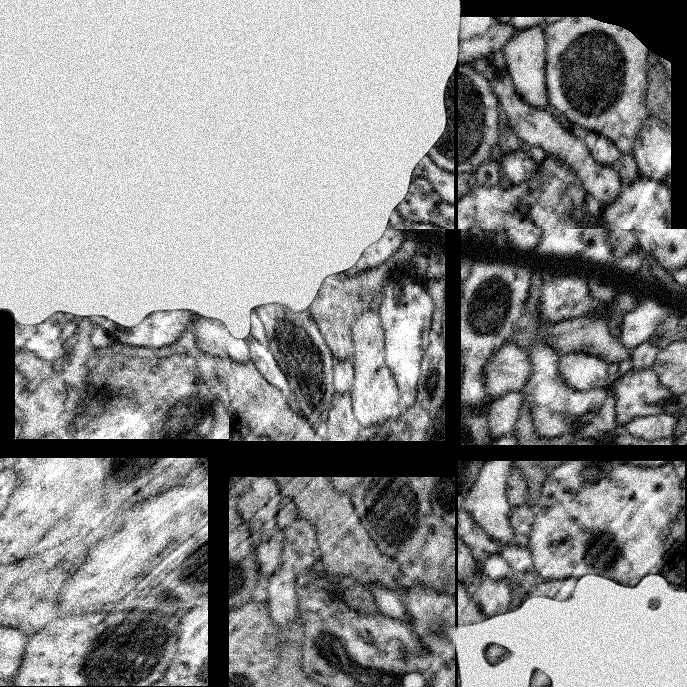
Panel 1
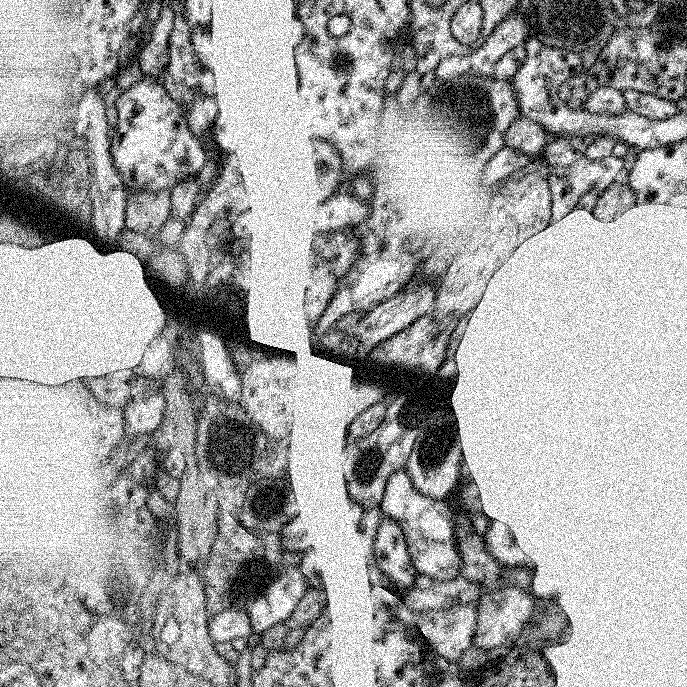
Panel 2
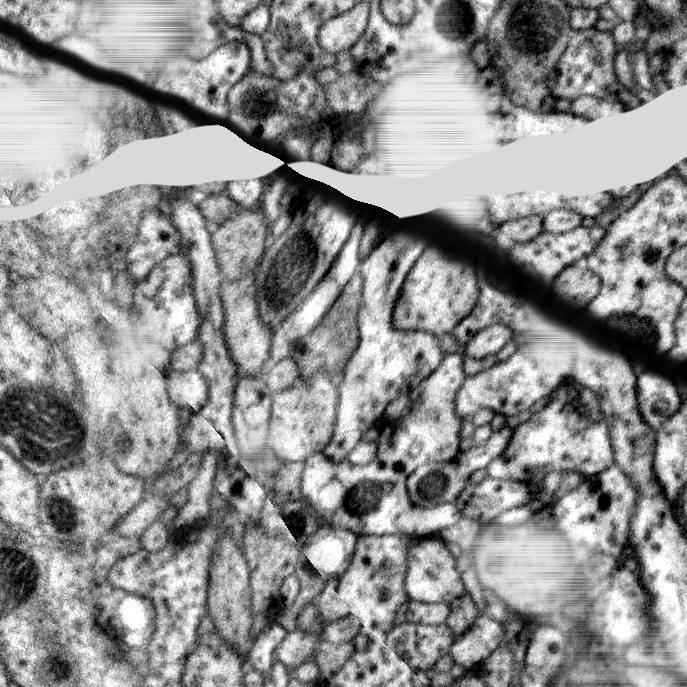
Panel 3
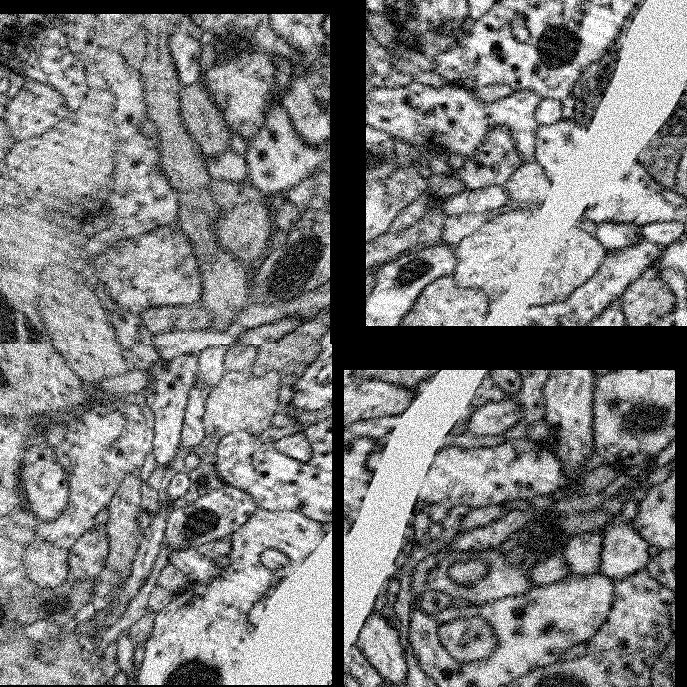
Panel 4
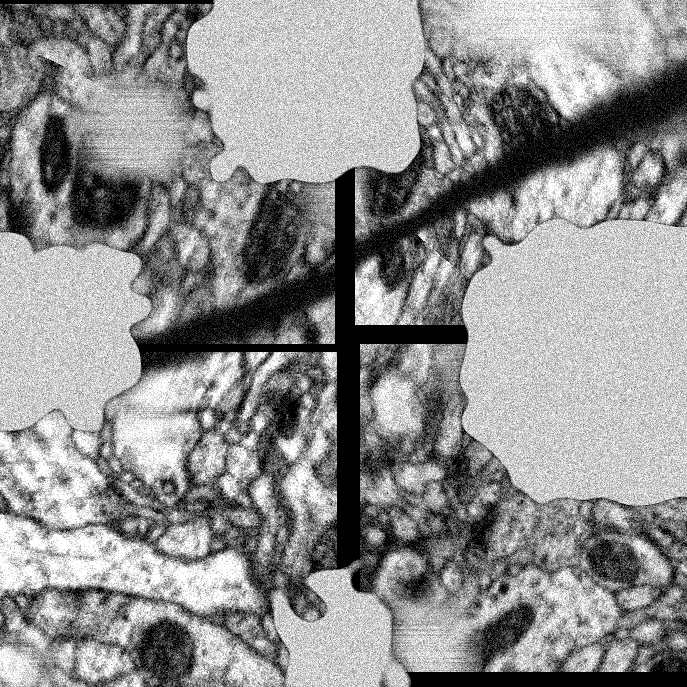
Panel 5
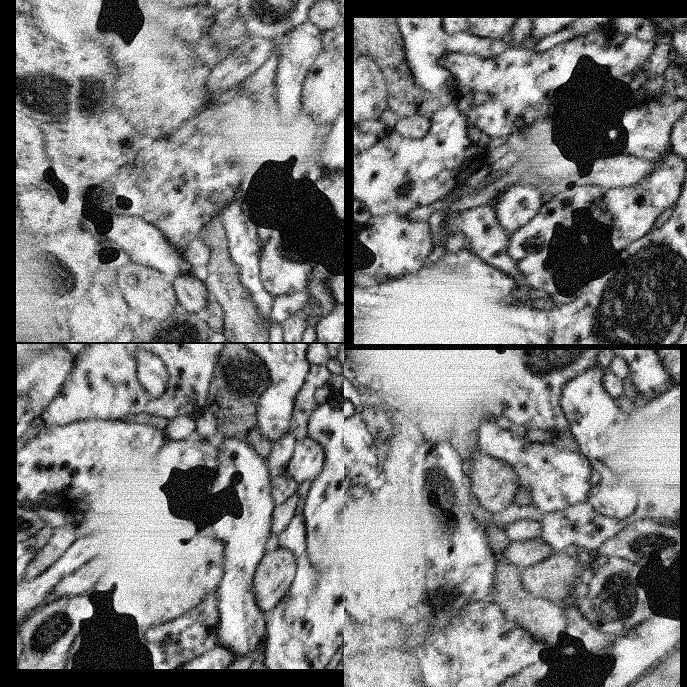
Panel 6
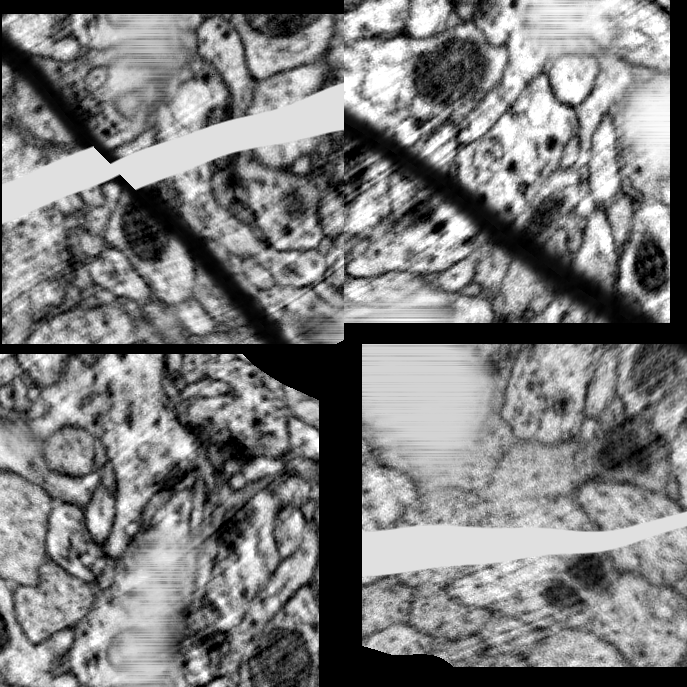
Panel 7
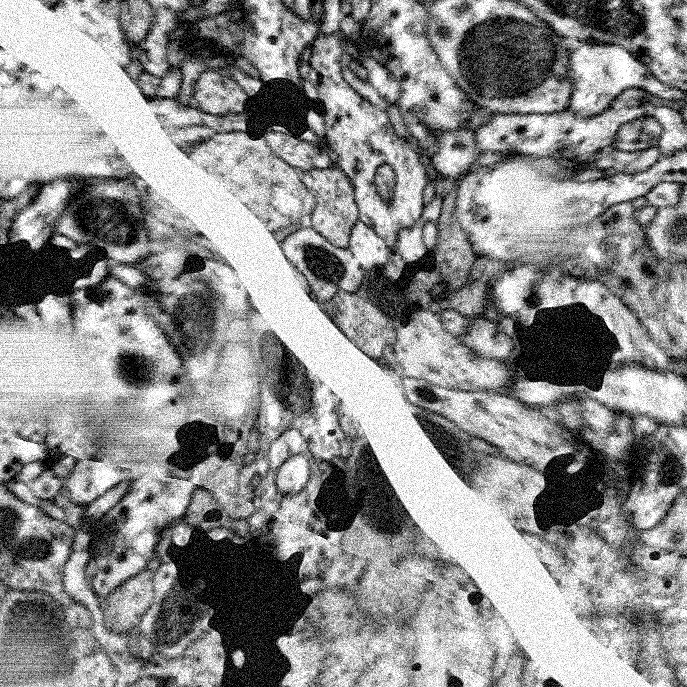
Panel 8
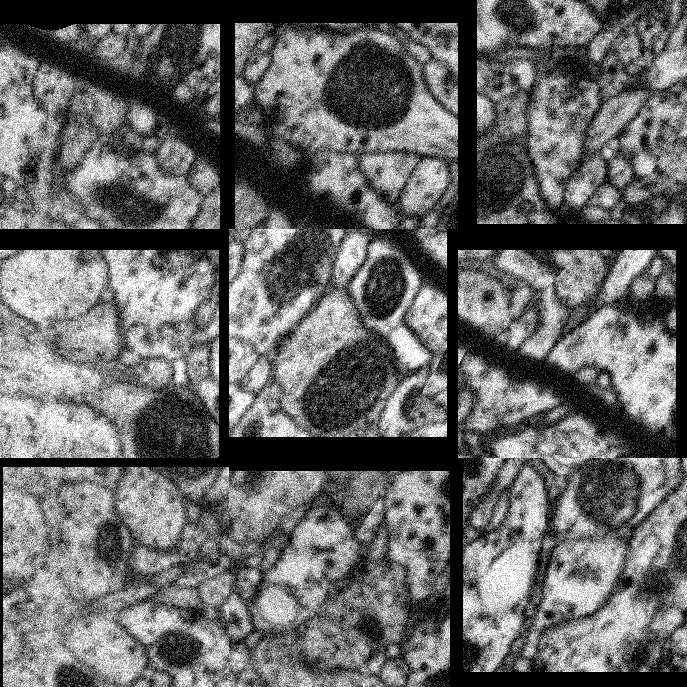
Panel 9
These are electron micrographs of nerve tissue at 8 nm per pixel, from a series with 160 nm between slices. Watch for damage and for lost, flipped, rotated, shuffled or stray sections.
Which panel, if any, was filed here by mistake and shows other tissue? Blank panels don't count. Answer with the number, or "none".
5

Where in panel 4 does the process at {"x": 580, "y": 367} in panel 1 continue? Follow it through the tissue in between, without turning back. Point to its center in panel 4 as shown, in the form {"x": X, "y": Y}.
{"x": 378, "y": 642}

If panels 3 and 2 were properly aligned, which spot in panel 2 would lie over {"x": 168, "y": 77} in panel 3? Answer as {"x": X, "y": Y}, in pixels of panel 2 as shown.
{"x": 142, "y": 109}

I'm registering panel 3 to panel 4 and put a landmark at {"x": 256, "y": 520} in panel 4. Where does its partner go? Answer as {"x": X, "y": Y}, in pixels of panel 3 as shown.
{"x": 360, "y": 553}

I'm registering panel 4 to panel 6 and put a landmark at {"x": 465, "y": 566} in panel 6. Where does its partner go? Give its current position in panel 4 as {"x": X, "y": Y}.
{"x": 153, "y": 181}

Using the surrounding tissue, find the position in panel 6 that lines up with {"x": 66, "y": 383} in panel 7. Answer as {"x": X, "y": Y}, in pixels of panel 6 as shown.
{"x": 321, "y": 528}

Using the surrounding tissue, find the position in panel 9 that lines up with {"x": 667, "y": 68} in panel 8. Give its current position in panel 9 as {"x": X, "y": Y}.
{"x": 560, "y": 642}

